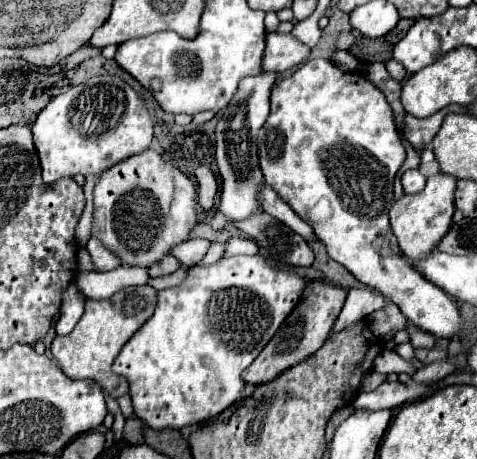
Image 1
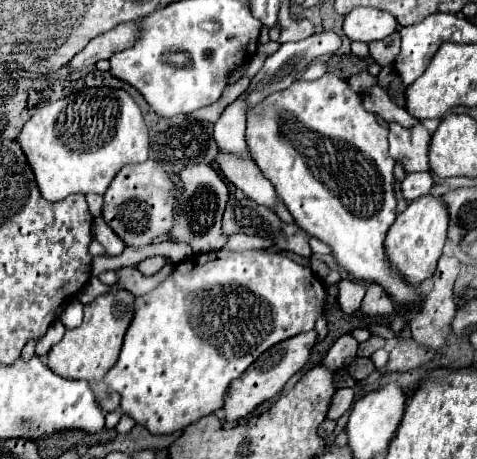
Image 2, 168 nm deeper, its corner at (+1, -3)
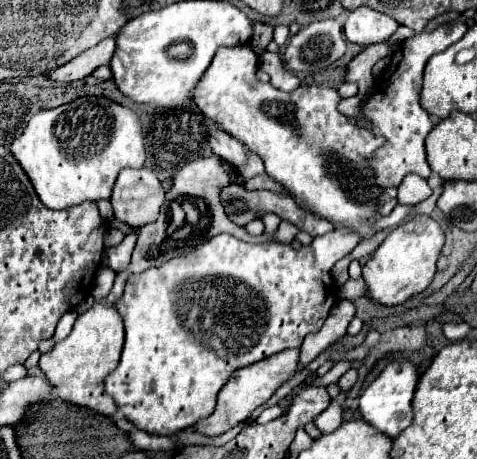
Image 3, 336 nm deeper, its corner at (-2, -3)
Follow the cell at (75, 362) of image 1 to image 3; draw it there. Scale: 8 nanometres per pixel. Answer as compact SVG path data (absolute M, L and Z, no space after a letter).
M96 301L86 313L82 313L76 319L72 333L66 339L58 341L52 347L52 351L40 357L38 365L48 377L48 381L58 385L58 395L64 401L112 417L118 411L118 407L104 389L104 377L116 369L122 345L124 345L124 325L118 309L106 307Z

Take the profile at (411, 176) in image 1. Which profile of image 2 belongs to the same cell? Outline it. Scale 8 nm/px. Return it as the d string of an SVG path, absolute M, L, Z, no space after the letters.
M409 173L401 183L401 193L407 201L415 201L427 195L431 187L433 187L431 173Z

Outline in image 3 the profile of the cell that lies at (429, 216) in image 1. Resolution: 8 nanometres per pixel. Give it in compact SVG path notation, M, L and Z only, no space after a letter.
M416 215L410 221L398 225L374 251L364 265L364 281L368 285L368 297L380 305L400 305L408 297L422 293L436 275L438 257L442 253L446 235L442 227L430 215Z

